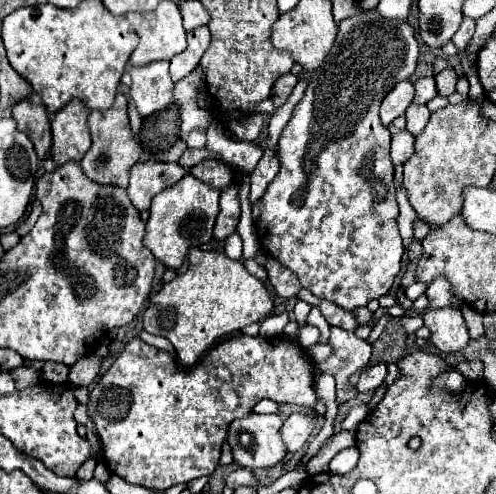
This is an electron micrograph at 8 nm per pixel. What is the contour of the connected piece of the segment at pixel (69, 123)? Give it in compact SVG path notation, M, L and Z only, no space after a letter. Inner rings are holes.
M72 99L66 103L52 121L52 159L58 165L64 165L66 161L80 161L84 153L90 149L92 139L86 125L90 109L78 101Z

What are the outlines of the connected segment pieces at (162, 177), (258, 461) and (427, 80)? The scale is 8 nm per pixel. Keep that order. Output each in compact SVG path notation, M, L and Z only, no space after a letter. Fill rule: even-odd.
M146 161L138 163L130 169L130 185L128 195L132 205L138 211L150 209L150 201L154 195L164 191L166 187L180 181L188 169L180 163L162 163L162 161Z
M246 415L228 429L234 463L248 469L268 469L284 459L286 445L280 437L280 415Z
M420 77L414 81L414 87L416 87L416 97L414 97L414 103L420 103L420 105L426 105L432 97L436 97L436 81L434 77Z

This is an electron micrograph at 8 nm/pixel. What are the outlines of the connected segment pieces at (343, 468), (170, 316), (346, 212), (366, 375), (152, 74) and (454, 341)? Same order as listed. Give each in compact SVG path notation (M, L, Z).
M356 447L342 449L330 461L330 473L334 473L334 475L346 475L346 473L350 473L356 467L356 463L358 463L358 449Z
M192 247L188 251L188 271L150 295L142 323L148 333L162 335L176 347L182 367L192 367L212 349L214 341L236 335L242 327L262 321L270 315L272 307L266 287L246 271L242 261L230 259L224 253Z
M362 9L356 15L340 21L338 35L334 39L334 45L332 45L326 61L322 61L322 65L310 73L310 85L308 85L302 101L296 105L292 119L288 121L288 125L284 127L282 135L278 139L276 155L280 159L280 171L272 179L272 183L268 185L266 193L260 199L262 207L260 207L260 215L256 217L256 233L258 233L260 247L270 257L278 259L284 267L288 267L300 279L302 287L310 289L320 299L332 301L334 305L342 307L344 311L354 311L356 307L366 307L368 301L386 295L390 291L390 287L394 285L394 279L400 271L400 259L402 259L404 247L402 247L402 239L398 233L398 201L396 201L396 189L394 189L394 181L392 181L394 179L394 167L390 161L390 133L388 133L388 129L384 129L384 125L378 117L378 109L382 103L382 97L398 81L408 79L414 73L416 57L418 57L418 49L416 49L414 29L410 27L408 21L386 19L386 17L378 15L376 9L368 9L368 11Z
M378 363L374 367L368 367L360 373L360 379L358 379L358 385L356 389L358 391L370 391L370 389L376 389L380 387L380 383L384 383L384 377L386 377L386 363Z
M154 61L150 65L132 67L130 75L130 95L140 115L148 117L154 111L160 111L172 103L174 83L170 79L166 61Z
M458 307L428 309L422 319L424 319L424 325L432 333L430 341L442 353L454 353L466 347L470 335L468 335L462 311Z

